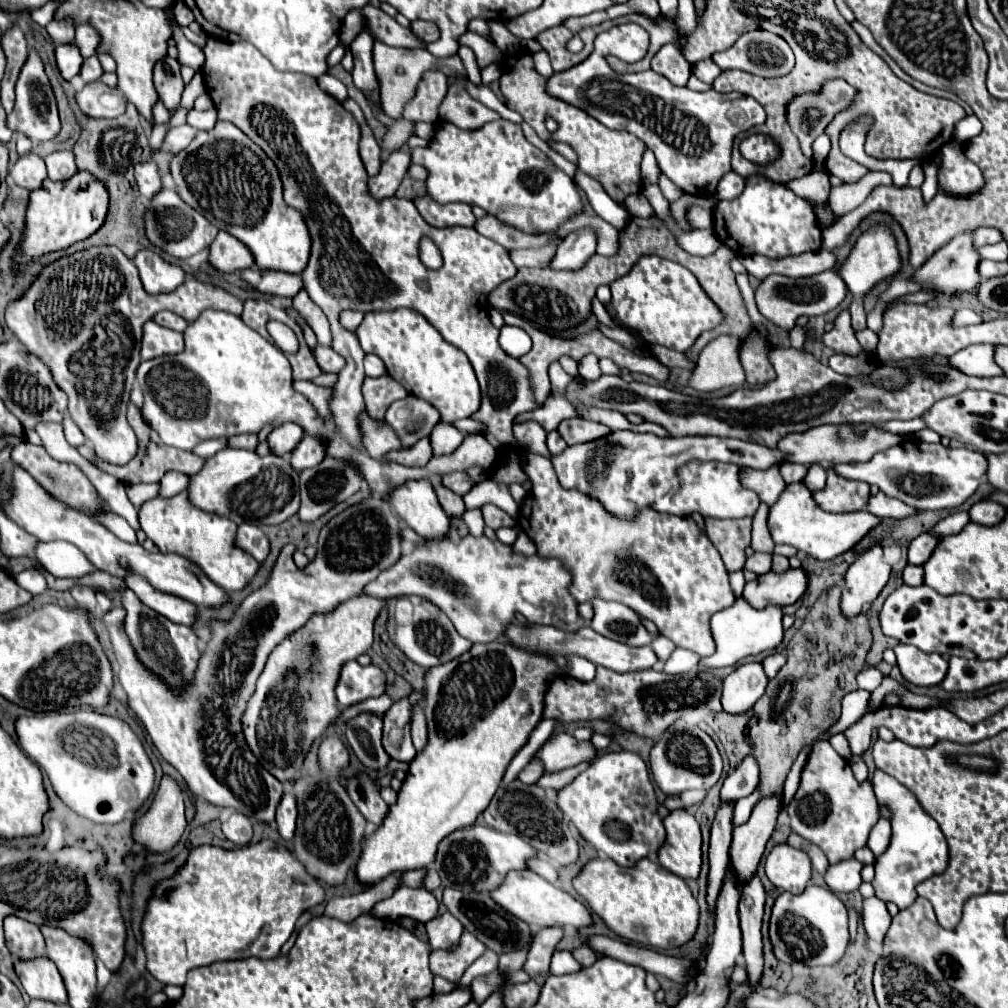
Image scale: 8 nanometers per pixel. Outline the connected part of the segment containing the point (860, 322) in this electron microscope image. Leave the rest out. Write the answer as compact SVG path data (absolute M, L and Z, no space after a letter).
M884 223L873 224L867 228L857 242L853 244L851 254L839 264L837 274L847 282L851 294L853 294L853 306L849 306L851 312L851 322L853 322L853 330L863 330L865 328L865 312L863 312L863 298L865 294L881 280L889 280L893 278L900 270L901 259L897 249L896 239L893 232Z

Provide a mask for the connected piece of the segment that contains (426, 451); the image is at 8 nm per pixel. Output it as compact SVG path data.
M427 436L427 438L421 438L411 450L399 450L399 452L387 454L389 460L399 462L399 464L403 464L403 466L413 466L413 468L425 466L431 456L433 456L433 450L431 450L431 440L429 440L429 436Z

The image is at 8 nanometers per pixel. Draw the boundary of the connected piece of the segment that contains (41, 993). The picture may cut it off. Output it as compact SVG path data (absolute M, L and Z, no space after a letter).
M49 958L17 960L15 972L31 998L49 1000L55 1004L67 1004L67 990L57 966Z

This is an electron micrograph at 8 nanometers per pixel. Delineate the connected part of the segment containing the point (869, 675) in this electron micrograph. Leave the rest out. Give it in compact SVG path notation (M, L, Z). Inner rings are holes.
M867 666L867 668L861 670L861 674L857 674L859 688L867 690L867 692L873 692L881 684L881 680L883 680L883 674L873 666Z

